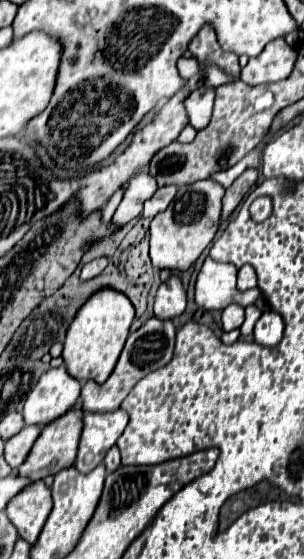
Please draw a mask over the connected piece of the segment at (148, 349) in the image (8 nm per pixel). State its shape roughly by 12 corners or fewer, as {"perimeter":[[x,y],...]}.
{"perimeter":[[172,319],[130,333],[112,375],[82,385],[82,411],[116,411],[132,387],[170,363]]}

